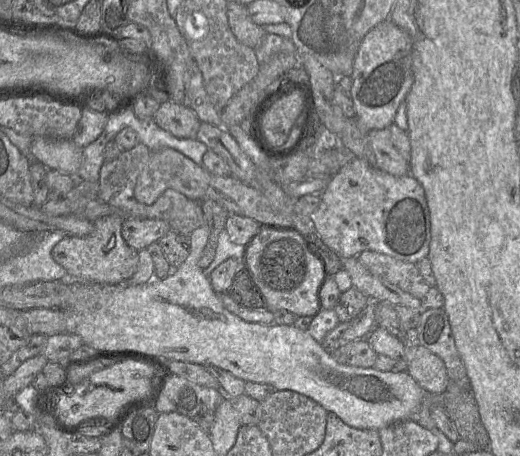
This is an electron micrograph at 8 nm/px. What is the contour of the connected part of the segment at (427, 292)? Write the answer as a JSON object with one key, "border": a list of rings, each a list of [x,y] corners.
{"border":[[[363,251],[357,258],[374,276],[420,299],[423,310],[443,308],[443,295],[437,287],[427,284],[415,264],[375,251]]]}

